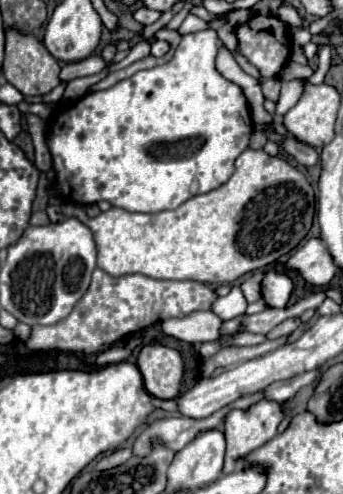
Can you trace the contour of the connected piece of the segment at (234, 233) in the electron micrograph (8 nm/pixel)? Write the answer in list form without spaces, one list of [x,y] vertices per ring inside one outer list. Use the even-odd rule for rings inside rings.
[[[245,149],[235,161],[235,173],[231,179],[203,195],[195,195],[177,209],[159,213],[131,213],[121,207],[111,207],[109,211],[89,219],[85,207],[75,203],[61,205],[63,215],[77,215],[91,231],[97,243],[97,267],[111,277],[141,273],[153,279],[173,279],[173,281],[199,281],[199,283],[233,283],[241,275],[275,263],[279,257],[293,251],[313,223],[315,195],[313,187],[305,175],[289,165],[281,157],[271,157],[263,149]]]

